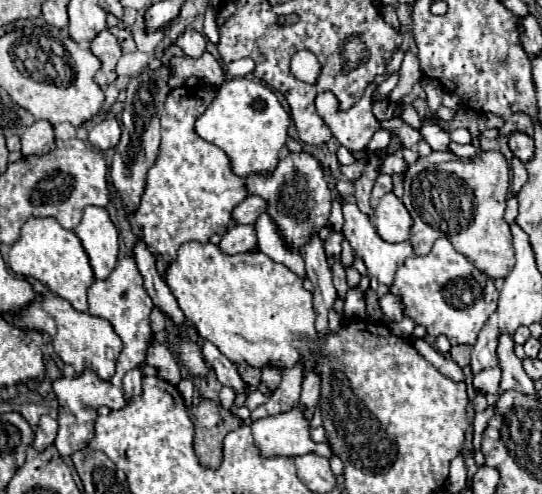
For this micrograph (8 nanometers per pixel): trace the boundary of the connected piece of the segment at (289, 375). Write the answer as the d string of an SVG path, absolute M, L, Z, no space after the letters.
M301 364L285 370L281 386L271 394L267 404L263 404L251 412L251 420L275 416L275 414L281 414L281 412L297 406L299 394L301 394L301 382L303 382L303 366Z

